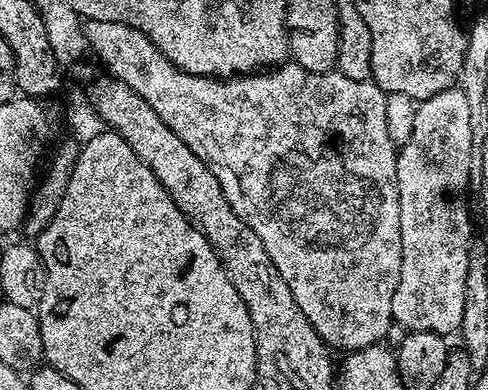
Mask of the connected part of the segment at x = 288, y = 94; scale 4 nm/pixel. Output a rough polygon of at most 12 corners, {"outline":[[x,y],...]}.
{"outline":[[88,49],[215,172],[322,342],[386,341],[397,151],[376,82]]}

